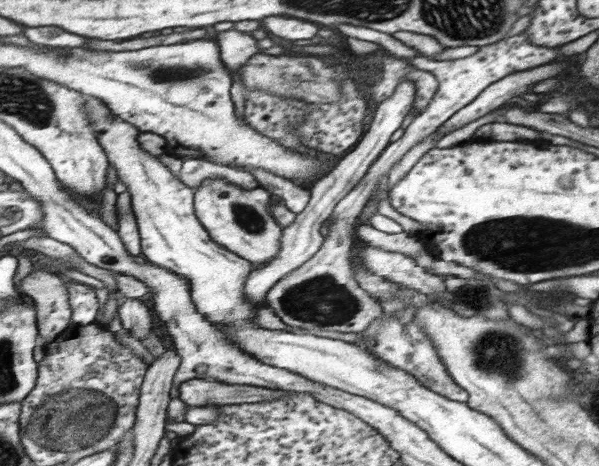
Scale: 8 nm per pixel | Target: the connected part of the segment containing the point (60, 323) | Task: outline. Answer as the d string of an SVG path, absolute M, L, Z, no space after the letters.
M37 269L26 276L22 282L23 287L32 296L39 298L39 302L35 304L38 312L40 341L50 343L66 334L71 329L72 308L69 299L66 297L65 282L59 278L58 272L51 273L51 271Z

